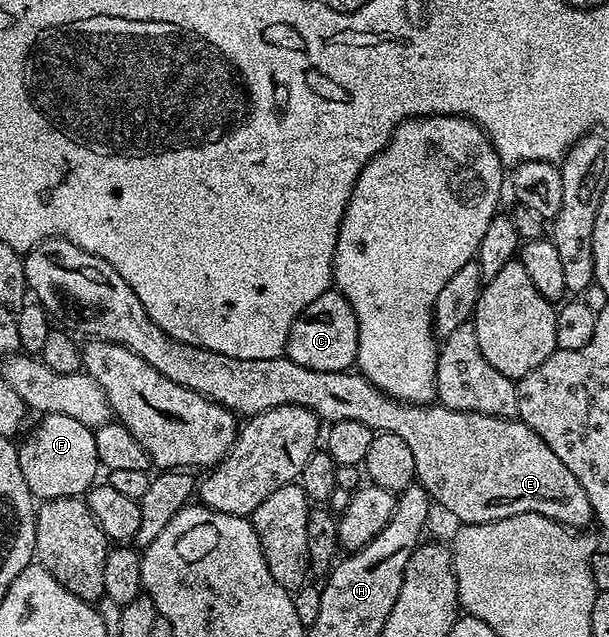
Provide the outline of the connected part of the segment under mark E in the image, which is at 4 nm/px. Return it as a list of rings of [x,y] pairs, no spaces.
[[[62,237],[44,238],[33,249],[23,254],[22,260],[24,284],[30,290],[31,296],[33,293],[36,296],[33,298],[43,305],[55,320],[57,317],[60,320],[57,322],[63,328],[77,334],[85,333],[85,338],[88,339],[113,341],[115,345],[126,347],[142,359],[146,359],[146,363],[150,363],[150,367],[166,375],[166,379],[217,401],[237,415],[251,418],[256,413],[270,411],[271,408],[282,407],[283,404],[297,404],[316,413],[324,423],[358,419],[376,433],[398,435],[410,446],[410,451],[414,455],[416,481],[428,492],[429,498],[439,508],[441,505],[450,516],[457,517],[457,522],[481,525],[498,519],[510,519],[510,515],[537,513],[554,519],[558,524],[566,525],[573,531],[583,530],[588,527],[584,525],[593,524],[590,499],[586,499],[582,483],[574,479],[566,463],[562,463],[562,459],[558,459],[558,455],[554,455],[554,451],[550,451],[550,447],[546,447],[540,436],[522,420],[454,411],[439,403],[406,405],[374,387],[374,383],[366,380],[359,371],[343,373],[310,371],[310,367],[298,367],[298,363],[294,363],[286,355],[274,359],[234,359],[218,351],[187,345],[166,335],[166,331],[162,331],[162,327],[158,327],[158,323],[154,323],[154,319],[146,315],[142,299],[134,295],[130,283],[126,283],[126,279],[122,279],[122,275],[118,275],[118,271],[114,271],[114,267],[110,267],[106,259],[98,259],[98,255],[90,255],[85,249],[79,249],[74,243],[65,241]]]

